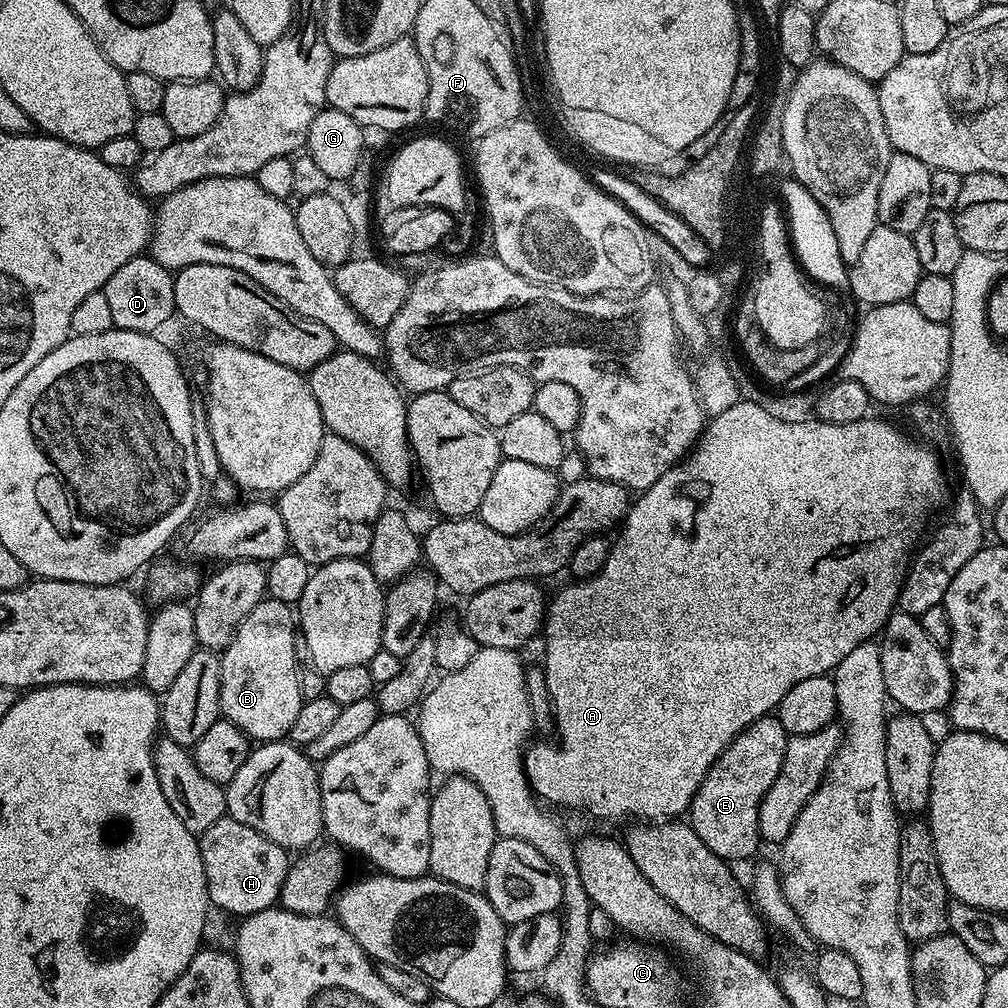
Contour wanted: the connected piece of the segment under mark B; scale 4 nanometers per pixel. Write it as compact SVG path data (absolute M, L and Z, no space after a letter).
M265 598L250 610L250 614L246 614L234 638L223 649L220 656L220 715L238 726L238 730L248 735L249 741L280 742L287 737L290 726L294 726L294 718L298 718L302 703L296 648L298 652L298 620L293 609L277 600Z

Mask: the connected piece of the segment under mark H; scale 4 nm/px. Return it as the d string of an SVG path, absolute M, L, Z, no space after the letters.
M227 814L214 822L210 830L199 833L198 839L213 909L221 908L224 912L233 912L236 918L243 918L273 907L279 901L290 863L289 853L282 846Z

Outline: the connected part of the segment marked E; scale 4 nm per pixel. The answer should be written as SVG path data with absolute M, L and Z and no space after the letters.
M775 714L758 718L732 739L706 774L702 786L698 786L692 799L690 823L698 838L722 859L729 862L748 860L755 854L756 847L761 847L758 810L762 798L770 786L774 786L778 770L782 770L788 737Z

